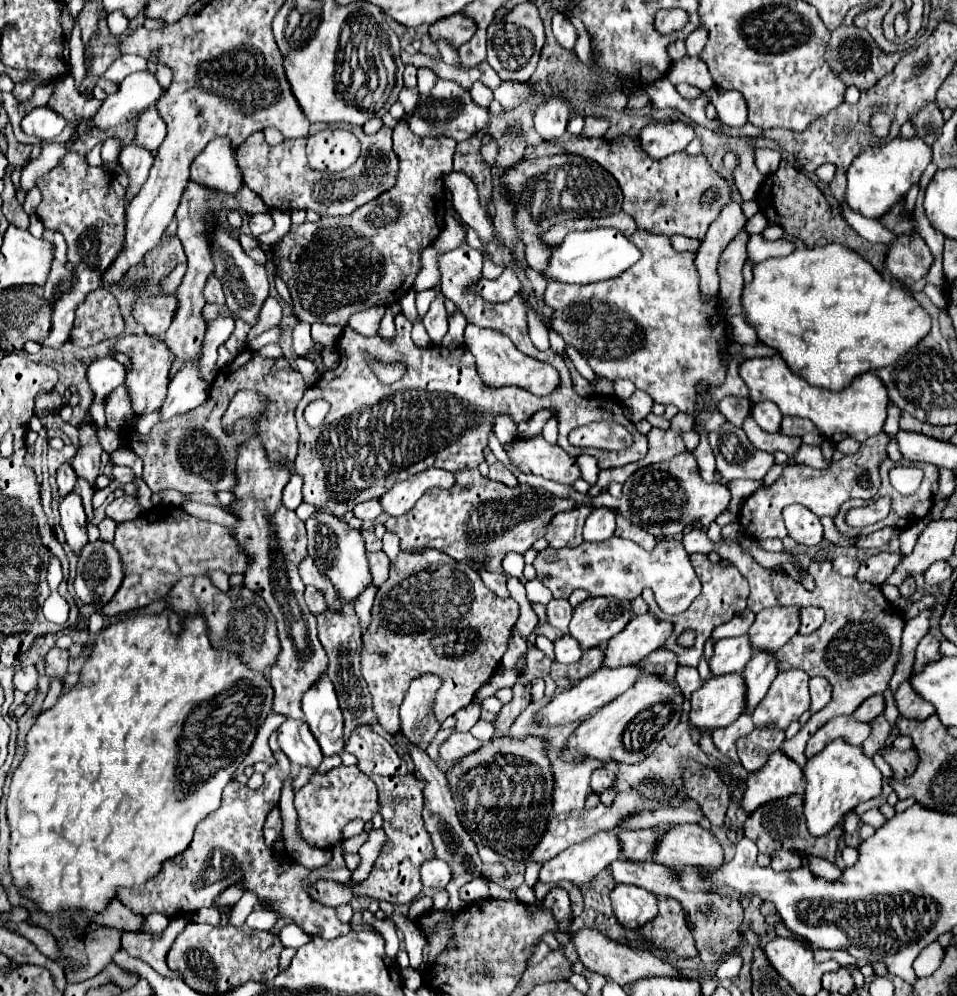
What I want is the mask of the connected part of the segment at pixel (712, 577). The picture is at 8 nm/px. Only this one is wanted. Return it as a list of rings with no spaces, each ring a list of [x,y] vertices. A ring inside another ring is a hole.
[[[691,554],[690,560],[694,571],[696,571],[696,575],[698,575],[698,579],[700,579],[700,583],[702,583],[702,593],[696,597],[696,601],[690,605],[690,609],[686,609],[686,611],[680,613],[680,615],[672,615],[672,617],[670,617],[670,615],[664,615],[664,613],[660,611],[660,607],[656,605],[654,593],[650,591],[649,588],[645,588],[642,591],[642,599],[648,603],[650,613],[654,613],[654,615],[660,617],[660,619],[668,619],[668,621],[674,623],[674,633],[672,633],[672,637],[668,637],[668,641],[666,641],[664,647],[670,649],[670,651],[674,651],[674,653],[678,655],[678,663],[680,663],[680,665],[698,667],[700,657],[702,657],[702,651],[704,651],[704,643],[708,641],[712,629],[714,629],[716,625],[722,625],[722,623],[730,621],[734,615],[742,613],[742,611],[746,609],[748,581],[746,581],[746,577],[744,577],[734,565],[712,563],[706,554]],[[688,629],[694,631],[694,635],[696,635],[696,639],[694,639],[694,651],[686,651],[684,647],[678,645],[678,637],[680,637],[684,631],[688,631]]]

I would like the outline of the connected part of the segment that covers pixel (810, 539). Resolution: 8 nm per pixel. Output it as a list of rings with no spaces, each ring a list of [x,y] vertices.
[[[788,505],[784,509],[784,523],[796,543],[816,545],[822,541],[822,523],[804,505]]]

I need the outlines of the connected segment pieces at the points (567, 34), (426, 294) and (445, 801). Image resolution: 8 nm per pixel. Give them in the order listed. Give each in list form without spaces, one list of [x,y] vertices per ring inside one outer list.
[[[554,13],[554,17],[552,17],[552,31],[554,31],[556,41],[558,41],[564,49],[568,49],[568,51],[574,49],[576,31],[574,31],[574,25],[570,23],[568,17],[564,17],[562,13]]]
[[[436,287],[424,289],[424,291],[420,291],[420,293],[416,295],[416,305],[418,305],[418,319],[420,319],[420,317],[426,313],[428,305],[430,305],[439,294],[440,289]]]
[[[410,745],[410,755],[412,755],[412,761],[416,765],[414,769],[414,775],[420,777],[420,781],[424,781],[424,811],[422,811],[422,817],[424,817],[424,827],[428,829],[430,833],[430,839],[432,839],[432,845],[434,845],[434,853],[438,859],[450,863],[450,871],[452,871],[452,879],[450,883],[446,885],[446,891],[450,893],[450,903],[446,905],[446,911],[448,913],[454,913],[454,911],[460,911],[460,907],[464,907],[464,903],[458,899],[458,889],[480,877],[482,875],[482,861],[480,861],[480,855],[478,855],[478,847],[476,843],[472,841],[472,837],[464,831],[460,819],[456,817],[456,809],[454,809],[454,799],[452,799],[452,791],[450,791],[450,785],[448,785],[448,779],[444,775],[444,771],[440,771],[436,767],[434,761],[428,759],[426,751],[416,747],[416,745]]]

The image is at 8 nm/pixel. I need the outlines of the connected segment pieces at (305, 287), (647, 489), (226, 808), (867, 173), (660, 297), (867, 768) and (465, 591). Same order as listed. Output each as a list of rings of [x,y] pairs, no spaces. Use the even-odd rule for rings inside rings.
[[[398,121],[398,125],[394,127],[394,153],[398,155],[398,177],[396,177],[396,185],[392,191],[388,193],[382,193],[380,197],[372,199],[370,203],[362,205],[360,209],[356,209],[352,215],[346,215],[346,217],[322,217],[320,221],[316,223],[302,223],[298,227],[290,227],[290,231],[282,237],[282,241],[278,243],[276,247],[276,255],[274,255],[274,263],[280,271],[280,277],[286,281],[288,289],[290,289],[290,295],[292,295],[292,301],[294,301],[294,311],[296,311],[296,317],[302,321],[302,323],[314,323],[314,321],[320,321],[320,323],[328,323],[328,325],[342,325],[346,327],[350,315],[354,311],[366,311],[370,307],[376,307],[376,305],[392,305],[396,303],[402,293],[406,291],[406,285],[404,285],[404,279],[406,275],[414,273],[414,279],[416,279],[416,273],[420,271],[420,265],[422,265],[422,251],[424,247],[428,247],[442,231],[442,225],[444,225],[444,201],[446,201],[446,195],[444,195],[444,175],[448,175],[452,171],[452,157],[454,157],[454,147],[456,147],[456,141],[452,141],[450,137],[416,137],[412,133],[412,129],[408,129],[408,123],[406,121]]]
[[[684,451],[670,461],[654,463],[632,473],[624,483],[620,511],[628,521],[642,527],[656,539],[660,539],[660,537],[676,537],[682,533],[686,525],[692,523],[708,527],[720,513],[728,509],[728,503],[730,503],[730,491],[724,485],[702,481],[694,455],[690,451]]]
[[[280,751],[274,755],[278,765],[270,767],[264,774],[264,785],[256,791],[246,789],[238,783],[228,783],[222,795],[220,809],[216,813],[210,813],[202,825],[196,827],[194,841],[180,853],[180,857],[172,857],[172,861],[164,861],[164,869],[152,881],[146,881],[140,885],[140,889],[120,889],[116,895],[122,905],[128,905],[134,913],[166,913],[168,917],[174,915],[192,915],[202,907],[208,907],[218,893],[232,885],[242,881],[246,889],[254,889],[258,893],[260,903],[264,903],[268,909],[276,911],[278,917],[290,917],[300,929],[304,929],[308,935],[320,935],[324,939],[334,939],[338,935],[344,935],[350,931],[348,923],[342,923],[336,917],[336,911],[332,907],[326,907],[318,901],[314,901],[306,891],[306,883],[314,883],[318,879],[334,879],[334,881],[348,881],[352,873],[344,865],[342,849],[359,850],[367,841],[368,833],[345,839],[342,845],[333,848],[333,859],[322,869],[308,871],[300,863],[280,863],[282,859],[272,853],[270,847],[264,845],[262,839],[262,825],[266,815],[278,805],[281,788],[284,779],[290,775],[290,761]]]
[[[896,137],[886,145],[866,149],[854,159],[852,167],[848,169],[846,191],[846,201],[852,211],[870,219],[878,219],[896,201],[900,201],[900,197],[904,197],[913,184],[920,183],[921,176],[930,163],[932,149],[920,137],[900,138]]]
[[[638,229],[630,239],[642,251],[642,259],[620,277],[592,285],[562,285],[558,281],[548,281],[544,301],[554,309],[552,329],[556,329],[566,343],[572,343],[582,355],[586,355],[596,375],[608,377],[610,381],[630,379],[638,389],[648,393],[654,403],[674,403],[684,413],[692,411],[698,383],[724,383],[726,367],[722,359],[730,349],[728,321],[724,327],[724,317],[718,309],[716,297],[704,299],[698,287],[700,277],[694,265],[696,253],[678,253],[668,237],[644,229]]]
[[[844,739],[832,741],[824,751],[808,759],[804,777],[804,815],[808,821],[808,831],[814,837],[826,835],[858,803],[874,799],[882,793],[882,773],[874,767],[872,759],[864,753],[862,747],[848,745]]]
[[[422,549],[422,553],[400,551],[398,557],[396,557],[396,561],[390,563],[390,579],[388,579],[384,585],[378,587],[376,597],[374,597],[374,605],[372,605],[372,613],[370,613],[370,615],[372,615],[372,621],[370,621],[370,625],[368,625],[368,629],[366,629],[364,637],[362,637],[362,653],[360,653],[360,659],[362,659],[362,677],[364,677],[366,685],[368,685],[370,695],[372,695],[374,713],[376,713],[376,717],[378,717],[378,723],[380,723],[390,735],[396,735],[396,733],[400,733],[400,715],[398,715],[398,711],[400,711],[404,693],[406,693],[406,689],[410,687],[410,683],[412,683],[416,677],[422,677],[422,675],[426,675],[426,673],[432,673],[432,675],[440,677],[440,683],[442,683],[442,685],[440,685],[440,689],[438,689],[438,693],[436,693],[436,699],[434,699],[434,703],[432,703],[432,711],[434,711],[438,723],[444,723],[446,717],[454,715],[458,709],[462,709],[462,707],[466,707],[466,705],[472,703],[474,693],[492,677],[492,671],[496,671],[498,665],[500,665],[500,661],[502,661],[502,655],[504,655],[506,643],[508,643],[508,631],[510,631],[510,627],[512,627],[512,625],[516,623],[516,619],[518,619],[518,603],[516,603],[512,597],[502,599],[502,597],[494,595],[494,593],[482,583],[480,575],[478,575],[470,565],[456,561],[456,559],[448,557],[446,553],[440,553],[440,549]]]

